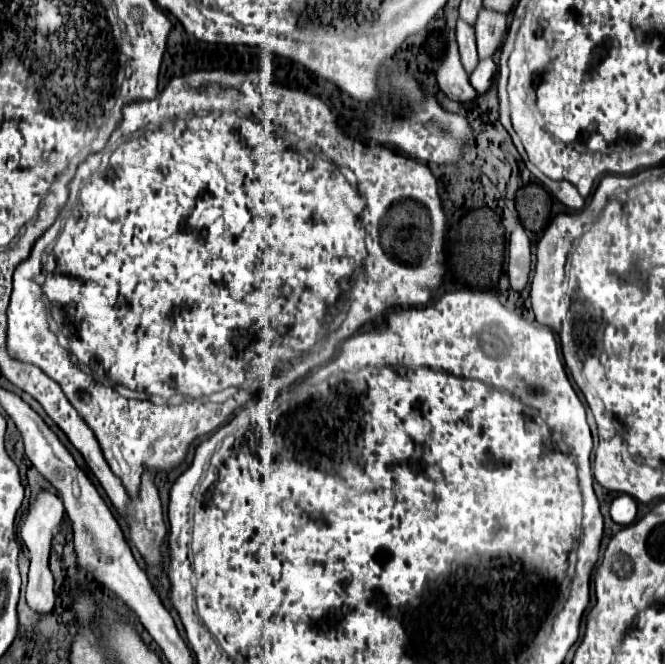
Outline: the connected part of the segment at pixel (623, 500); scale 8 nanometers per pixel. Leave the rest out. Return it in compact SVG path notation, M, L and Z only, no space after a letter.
M618 495L610 505L610 515L618 525L630 525L636 519L636 501L630 495Z

